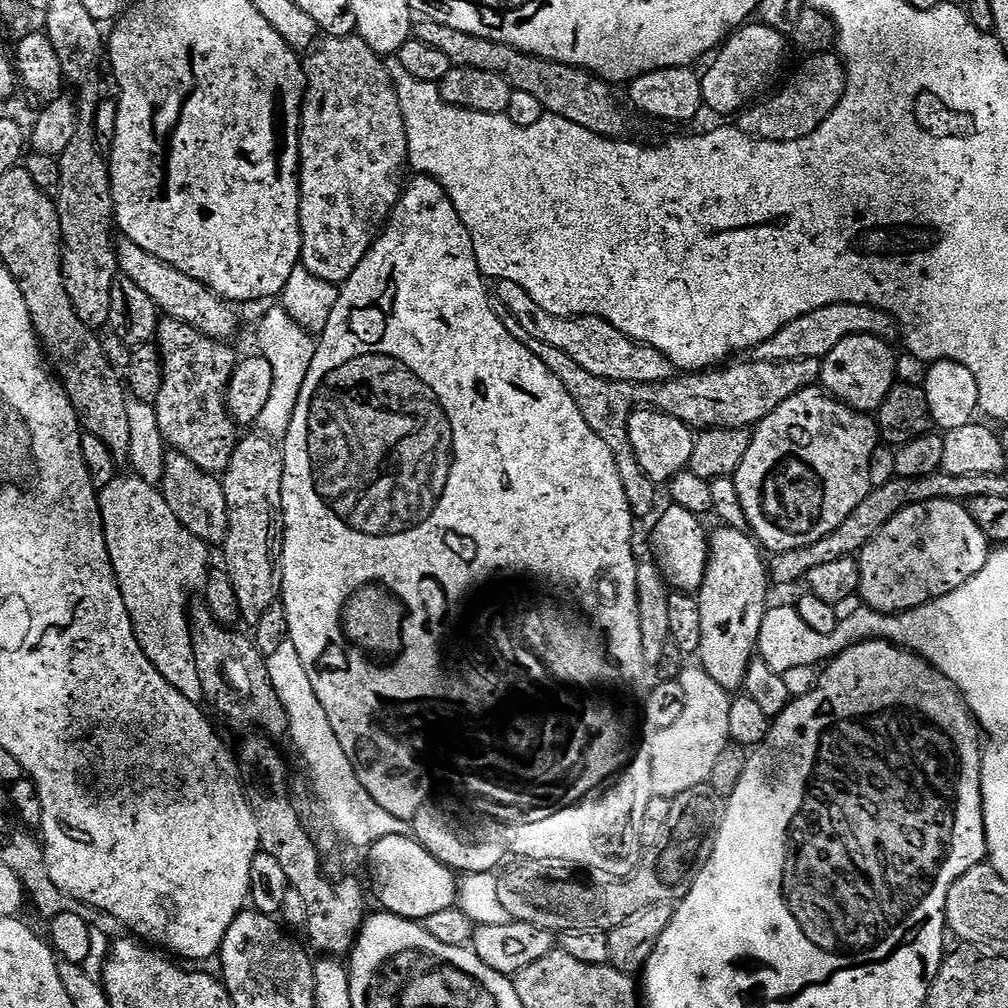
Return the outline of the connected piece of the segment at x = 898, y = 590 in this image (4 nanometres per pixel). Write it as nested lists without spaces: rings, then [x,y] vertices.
[[[927,500],[921,504],[902,510],[879,534],[860,549],[860,590],[859,599],[867,607],[879,612],[905,612],[911,608],[920,608],[932,600],[942,598],[958,586],[970,582],[982,566],[986,566],[990,555],[990,542],[982,530],[978,530],[978,522],[970,518],[967,507],[954,500]]]

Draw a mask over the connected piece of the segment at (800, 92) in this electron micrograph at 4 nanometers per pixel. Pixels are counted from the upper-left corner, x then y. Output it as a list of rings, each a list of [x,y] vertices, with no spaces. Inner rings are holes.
[[[835,51],[817,52],[805,60],[808,61],[793,74],[792,84],[786,85],[781,92],[773,91],[764,98],[769,100],[761,99],[747,105],[739,113],[738,127],[741,132],[754,136],[757,140],[790,142],[806,138],[814,130],[818,130],[818,126],[822,126],[822,122],[844,97],[844,88],[848,85],[846,65]]]

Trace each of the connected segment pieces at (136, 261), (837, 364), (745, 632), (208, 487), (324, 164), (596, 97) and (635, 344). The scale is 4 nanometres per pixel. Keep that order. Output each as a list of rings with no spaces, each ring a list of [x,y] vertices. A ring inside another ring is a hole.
[[[121,235],[116,240],[116,262],[122,275],[137,283],[167,319],[186,322],[215,340],[228,342],[233,339],[231,336],[240,324],[235,310],[232,309],[235,307],[202,282],[190,278],[190,274],[182,274],[182,270],[162,262],[162,258],[154,258],[154,254],[142,250],[138,242],[126,235]]]
[[[876,336],[842,338],[834,350],[824,357],[820,366],[820,384],[829,396],[844,401],[857,412],[875,413],[884,397],[897,383],[897,353],[892,353],[888,340]]]
[[[736,526],[718,528],[717,532],[714,534],[712,532],[710,536],[708,568],[705,570],[704,582],[698,593],[702,610],[702,642],[698,659],[706,674],[710,674],[718,682],[718,686],[722,686],[730,694],[736,694],[745,687],[748,666],[758,652],[759,631],[762,630],[763,618],[769,609],[767,600],[770,568],[761,545],[747,531],[739,532],[741,529]]]
[[[171,450],[164,453],[164,479],[158,485],[164,493],[166,506],[174,510],[174,518],[182,522],[186,530],[193,532],[203,544],[223,545],[228,533],[228,507],[224,485],[213,473],[202,470],[202,466],[190,462],[186,454]]]
[[[353,34],[351,36],[330,36],[321,39],[307,53],[303,66],[306,87],[304,90],[304,106],[300,110],[300,158],[302,161],[300,165],[300,237],[302,238],[300,264],[318,278],[339,286],[348,281],[350,274],[354,274],[354,270],[358,270],[362,258],[368,256],[368,251],[372,249],[372,245],[376,243],[384,225],[388,223],[388,217],[392,215],[392,207],[400,200],[402,191],[400,179],[403,178],[404,168],[406,172],[406,165],[408,164],[406,126],[402,118],[396,86],[386,70],[384,60],[377,52],[370,50],[370,46],[366,46],[366,42],[362,42],[360,36]]]
[[[421,19],[415,25],[414,36],[415,39],[426,42],[426,46],[434,46],[434,50],[442,50],[442,54],[446,54],[446,58],[450,58],[452,65],[457,68],[477,68],[502,74],[502,78],[510,81],[515,91],[525,92],[538,98],[538,102],[542,102],[545,113],[566,118],[599,136],[620,138],[625,135],[624,127],[627,126],[628,120],[624,117],[615,94],[611,92],[613,89],[605,81],[587,72],[585,68],[543,60],[541,56],[519,52],[514,46],[478,38],[474,34],[466,34],[450,26],[442,26],[442,22],[433,20]]]
[[[509,280],[499,281],[494,288],[494,296],[499,303],[514,314],[520,323],[520,331],[538,338],[538,342],[546,342],[550,346],[562,350],[562,354],[570,354],[582,370],[594,374],[594,378],[613,380],[619,384],[631,384],[633,386],[651,386],[666,380],[673,379],[674,367],[670,358],[649,344],[640,344],[637,340],[631,340],[622,330],[614,330],[610,322],[606,322],[597,316],[559,316],[550,314],[550,310],[542,310],[518,282]]]

